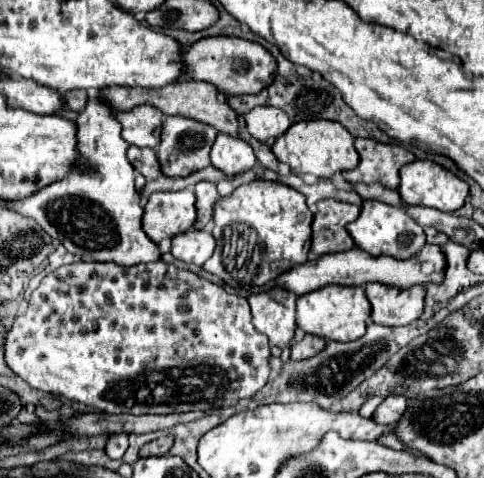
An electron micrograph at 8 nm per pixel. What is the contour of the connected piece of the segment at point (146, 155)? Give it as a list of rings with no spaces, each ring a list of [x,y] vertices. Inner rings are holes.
[[[130,146],[130,148],[128,148],[128,160],[130,160],[130,164],[132,164],[146,180],[158,178],[160,168],[158,168],[158,158],[156,158],[156,154],[154,154],[152,148],[134,148],[134,146]]]

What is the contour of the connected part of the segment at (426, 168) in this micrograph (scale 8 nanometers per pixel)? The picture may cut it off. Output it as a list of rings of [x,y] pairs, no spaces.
[[[414,160],[406,166],[402,166],[398,192],[406,204],[428,206],[428,208],[436,208],[440,212],[456,212],[458,208],[464,206],[464,200],[468,196],[468,184],[464,180],[460,180],[456,174],[442,168],[440,164],[434,164],[430,160]]]

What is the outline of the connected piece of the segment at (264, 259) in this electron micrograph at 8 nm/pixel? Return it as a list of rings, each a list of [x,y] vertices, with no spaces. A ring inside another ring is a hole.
[[[256,180],[256,182],[242,184],[234,190],[232,196],[220,198],[214,206],[212,236],[216,238],[216,250],[202,268],[218,276],[230,288],[264,286],[270,280],[278,278],[280,274],[308,260],[310,236],[312,236],[310,226],[312,226],[312,212],[306,206],[306,198],[294,188],[280,182],[270,182],[270,180]]]

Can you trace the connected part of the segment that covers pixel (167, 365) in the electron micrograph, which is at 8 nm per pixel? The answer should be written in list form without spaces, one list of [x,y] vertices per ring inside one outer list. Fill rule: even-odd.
[[[160,260],[150,264],[136,264],[130,268],[112,262],[76,262],[70,266],[62,266],[42,280],[40,288],[34,290],[30,298],[26,314],[22,318],[16,318],[16,322],[6,332],[4,338],[6,366],[24,382],[28,382],[32,388],[48,394],[64,396],[72,402],[86,404],[106,414],[172,414],[172,412],[192,412],[192,410],[202,410],[202,412],[220,410],[222,406],[236,404],[242,398],[254,396],[254,392],[258,392],[266,384],[270,376],[268,358],[270,358],[268,340],[266,336],[258,334],[256,328],[252,326],[252,314],[246,298],[228,294],[224,288],[192,274],[190,270],[182,270],[172,264],[164,264]]]

